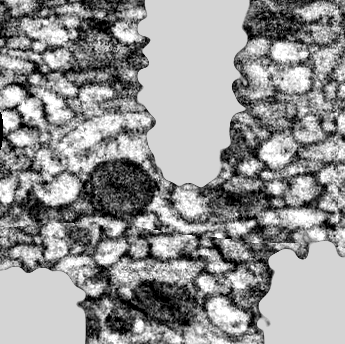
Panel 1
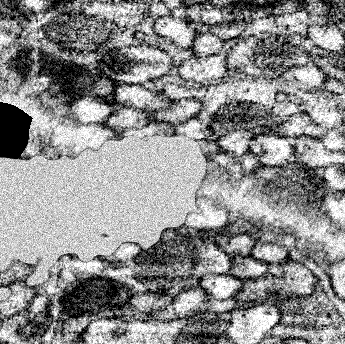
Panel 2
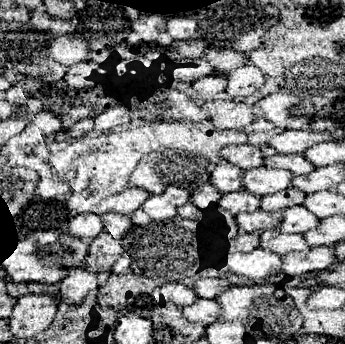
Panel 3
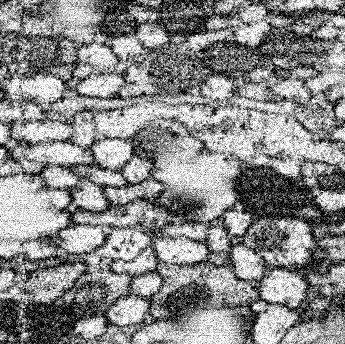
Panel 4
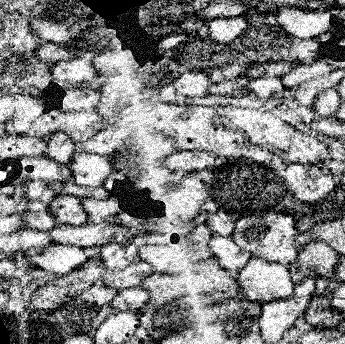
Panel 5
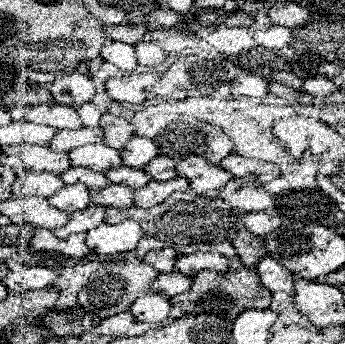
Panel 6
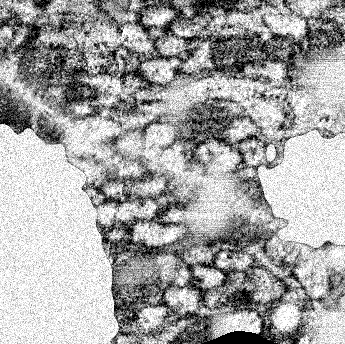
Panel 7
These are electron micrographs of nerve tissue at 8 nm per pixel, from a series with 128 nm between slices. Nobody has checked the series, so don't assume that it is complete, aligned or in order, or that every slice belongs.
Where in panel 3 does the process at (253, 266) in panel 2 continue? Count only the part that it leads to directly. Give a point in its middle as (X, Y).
(206, 312)

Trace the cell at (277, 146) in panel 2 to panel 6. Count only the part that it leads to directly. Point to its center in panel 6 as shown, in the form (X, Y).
(206, 180)

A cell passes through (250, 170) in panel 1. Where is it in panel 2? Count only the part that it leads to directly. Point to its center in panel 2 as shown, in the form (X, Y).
(237, 143)

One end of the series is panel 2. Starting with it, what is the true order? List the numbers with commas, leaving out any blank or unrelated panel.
2, 7, 3, 6, 4, 5, 1

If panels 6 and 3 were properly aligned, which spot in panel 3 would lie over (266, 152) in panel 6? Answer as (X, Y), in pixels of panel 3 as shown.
(113, 185)

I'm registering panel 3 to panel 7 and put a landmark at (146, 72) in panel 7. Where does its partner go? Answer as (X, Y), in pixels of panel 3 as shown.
(220, 116)

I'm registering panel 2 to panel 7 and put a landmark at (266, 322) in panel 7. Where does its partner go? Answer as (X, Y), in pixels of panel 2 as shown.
(289, 314)

